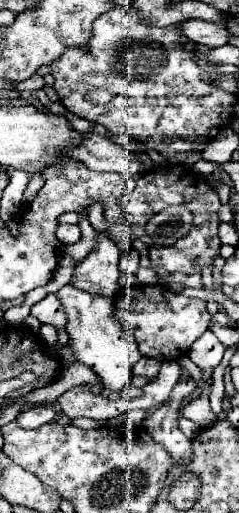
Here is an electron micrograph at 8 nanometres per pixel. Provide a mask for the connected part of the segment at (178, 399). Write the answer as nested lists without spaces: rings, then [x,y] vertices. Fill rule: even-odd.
[[[193,378],[181,380],[175,384],[171,398],[155,410],[151,416],[143,420],[143,428],[159,442],[165,446],[165,450],[173,456],[175,464],[189,462],[191,456],[191,440],[179,430],[177,420],[179,420],[179,410],[181,402],[191,396],[197,390],[197,384]]]

